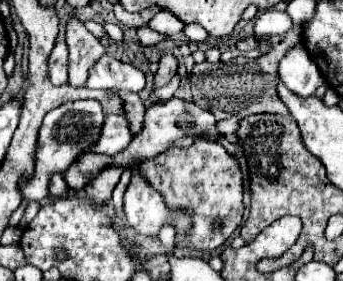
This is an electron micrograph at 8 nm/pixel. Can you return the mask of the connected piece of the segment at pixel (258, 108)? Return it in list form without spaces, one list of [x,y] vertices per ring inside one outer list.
[[[293,24],[289,32],[279,34],[279,36],[259,36],[261,40],[271,42],[271,52],[247,60],[247,58],[235,58],[231,62],[217,62],[217,64],[195,64],[191,70],[189,78],[189,88],[191,88],[191,100],[203,110],[211,110],[211,114],[217,120],[227,120],[231,116],[247,118],[251,114],[283,114],[287,116],[287,106],[279,100],[275,92],[275,78],[277,78],[277,66],[279,60],[287,54],[289,48],[301,42],[301,26]]]

